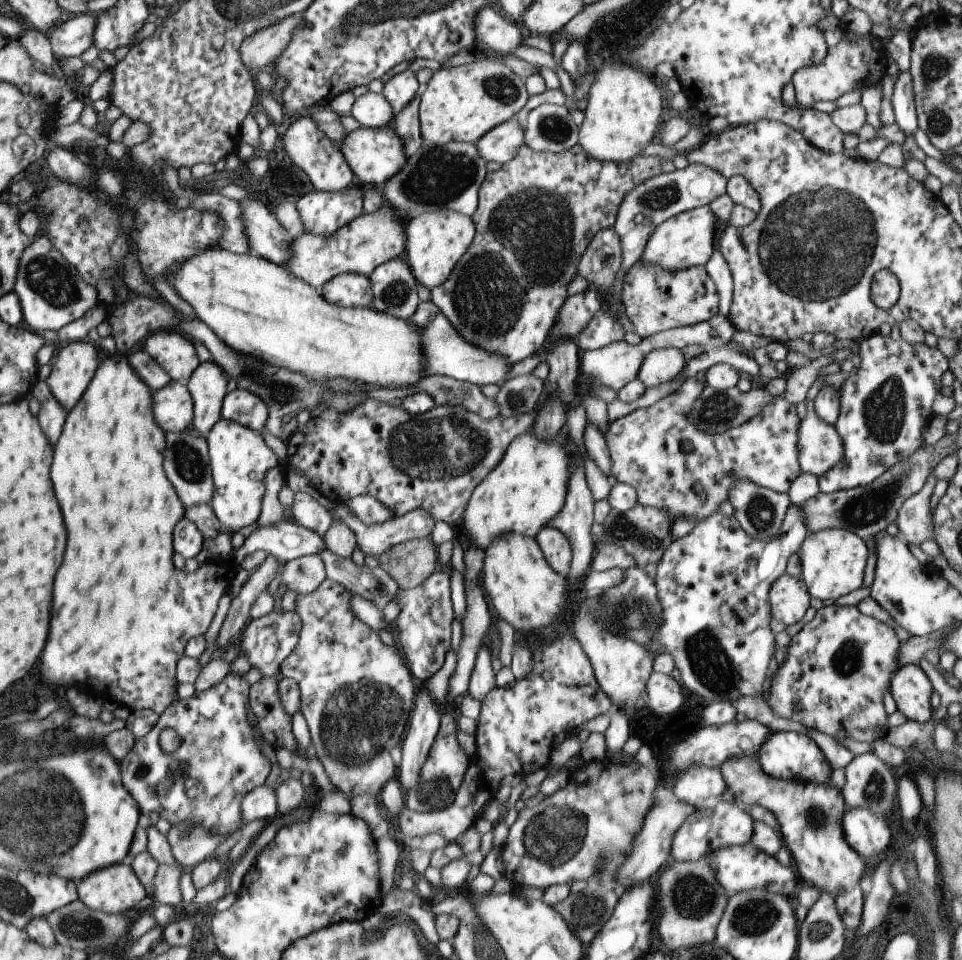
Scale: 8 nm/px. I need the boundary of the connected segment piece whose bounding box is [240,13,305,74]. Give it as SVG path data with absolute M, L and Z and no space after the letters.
M302 13L288 16L274 26L263 28L246 37L240 44L240 60L244 66L252 74L264 69L267 64L273 66L300 24L305 24Z

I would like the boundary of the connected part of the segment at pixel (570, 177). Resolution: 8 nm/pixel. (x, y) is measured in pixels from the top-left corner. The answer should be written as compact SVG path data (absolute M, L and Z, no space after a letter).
M579 143L562 153L534 152L522 144L518 154L500 170L487 172L472 216L476 236L446 282L430 289L435 309L452 322L462 338L488 354L496 352L504 356L508 364L538 354L568 298L568 285L578 272L578 263L591 238L598 231L613 227L624 196L642 182L658 176L662 172L662 162L664 157L658 155L636 156L626 164L596 161L584 154Z

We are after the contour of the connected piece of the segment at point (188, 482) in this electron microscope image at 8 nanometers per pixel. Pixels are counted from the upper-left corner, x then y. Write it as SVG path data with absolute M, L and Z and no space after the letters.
M192 427L182 432L166 434L164 470L166 470L166 476L172 482L176 494L178 494L178 498L180 498L186 510L199 504L210 504L214 494L214 484L209 450L206 438L195 433Z

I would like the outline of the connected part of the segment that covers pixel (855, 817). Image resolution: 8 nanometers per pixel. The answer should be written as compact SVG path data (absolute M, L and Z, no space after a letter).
M867 808L845 811L842 826L848 844L867 862L880 854L884 856L884 850L892 840L886 819Z

